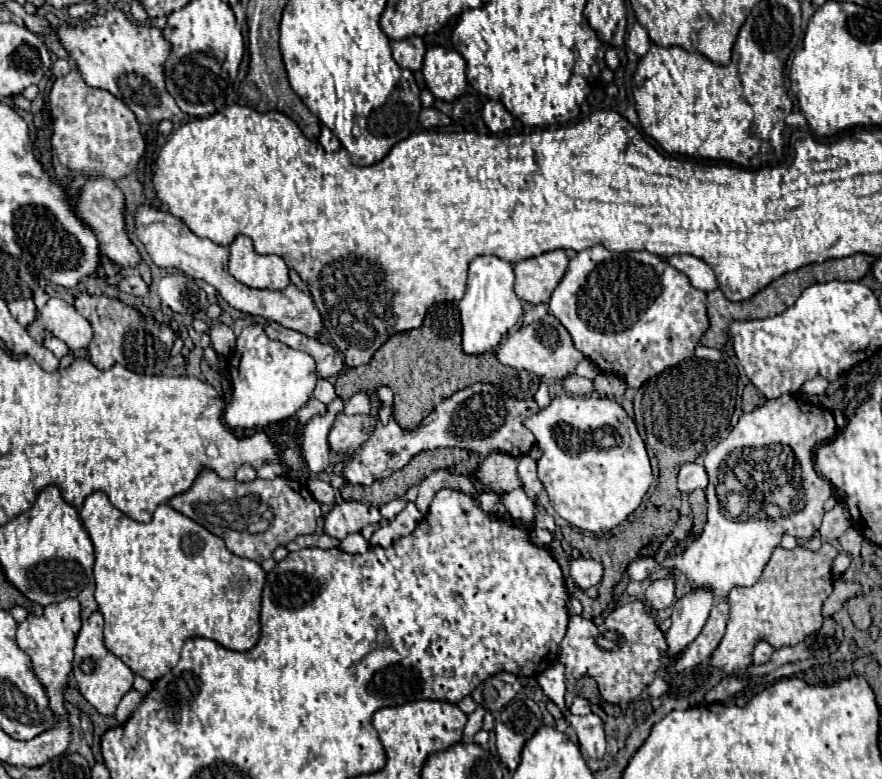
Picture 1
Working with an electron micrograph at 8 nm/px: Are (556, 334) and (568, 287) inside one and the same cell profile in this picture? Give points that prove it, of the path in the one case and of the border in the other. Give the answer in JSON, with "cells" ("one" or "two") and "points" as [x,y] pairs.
{"cells":"two","points":[[548,313],[553,314],[563,324],[571,335],[575,348],[584,357]]}

